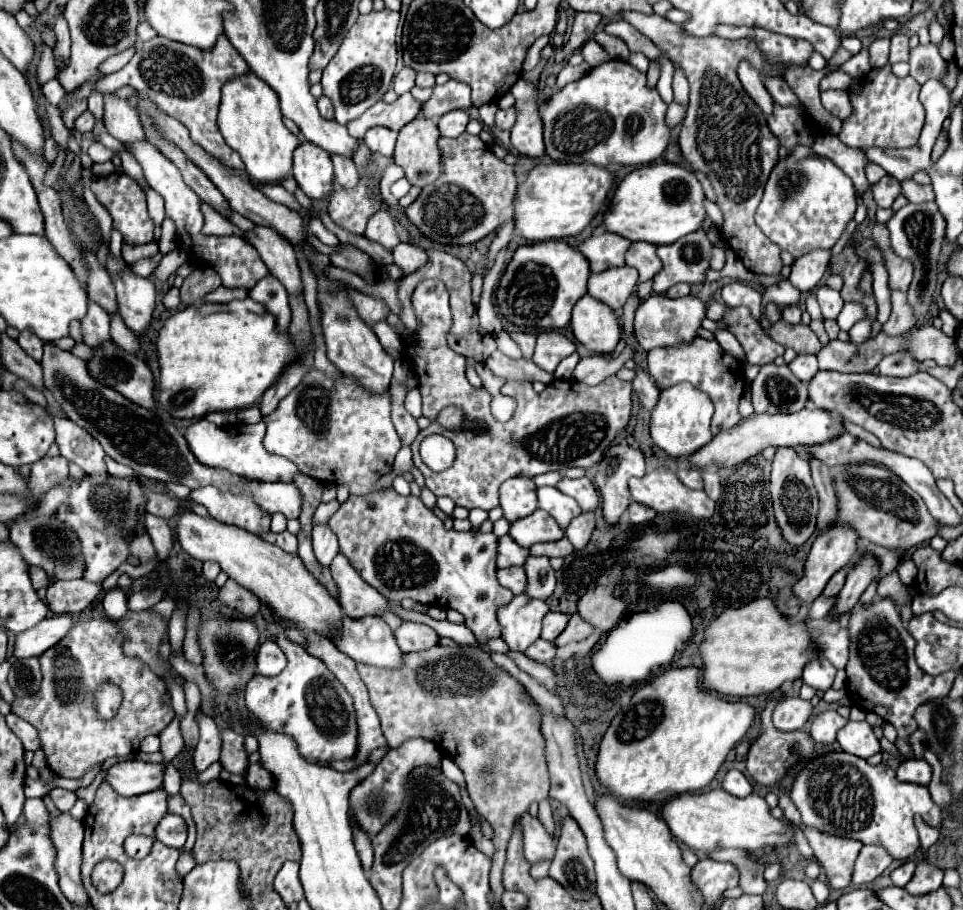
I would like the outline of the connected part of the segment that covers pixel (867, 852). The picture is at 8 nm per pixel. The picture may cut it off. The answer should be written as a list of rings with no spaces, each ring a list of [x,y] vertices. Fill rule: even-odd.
[[[863,845],[853,871],[853,883],[855,885],[867,885],[875,881],[889,865],[893,857],[889,857],[887,849],[881,849],[879,845]]]

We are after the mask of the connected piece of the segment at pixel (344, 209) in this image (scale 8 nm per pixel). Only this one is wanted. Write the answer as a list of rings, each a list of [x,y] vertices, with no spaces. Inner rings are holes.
[[[373,153],[373,165],[367,171],[369,179],[361,179],[355,189],[343,189],[335,187],[335,191],[329,195],[329,217],[343,229],[363,235],[365,225],[369,217],[379,211],[379,199],[369,197],[371,189],[377,185],[383,169],[391,163],[393,159],[383,157]],[[375,173],[375,177],[373,177]]]

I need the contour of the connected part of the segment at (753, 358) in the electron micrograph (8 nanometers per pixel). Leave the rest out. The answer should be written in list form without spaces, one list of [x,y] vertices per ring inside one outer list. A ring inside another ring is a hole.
[[[747,307],[731,309],[721,321],[727,324],[728,330],[739,339],[745,349],[747,363],[751,365],[765,365],[771,363],[775,357],[783,355],[785,347],[773,341],[759,325],[759,321],[751,315]]]

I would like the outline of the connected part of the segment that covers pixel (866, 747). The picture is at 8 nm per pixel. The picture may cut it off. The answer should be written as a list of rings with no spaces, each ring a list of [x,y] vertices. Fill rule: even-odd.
[[[849,721],[839,733],[837,733],[837,743],[845,753],[857,755],[861,759],[867,759],[875,753],[881,751],[879,741],[867,721]]]

